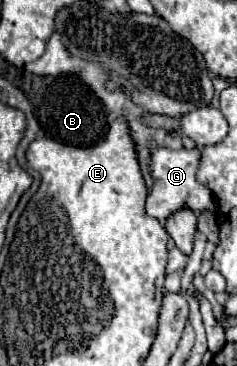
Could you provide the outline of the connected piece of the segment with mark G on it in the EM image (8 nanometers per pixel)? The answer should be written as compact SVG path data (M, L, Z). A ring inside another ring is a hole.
M159 148L153 152L151 174L155 178L155 186L151 188L151 192L147 196L147 206L145 206L149 216L157 218L163 224L171 212L179 212L183 208L191 208L193 212L209 210L211 214L217 214L217 204L215 204L213 192L205 184L199 184L199 180L197 180L199 156L201 156L199 148L193 148L193 150Z

